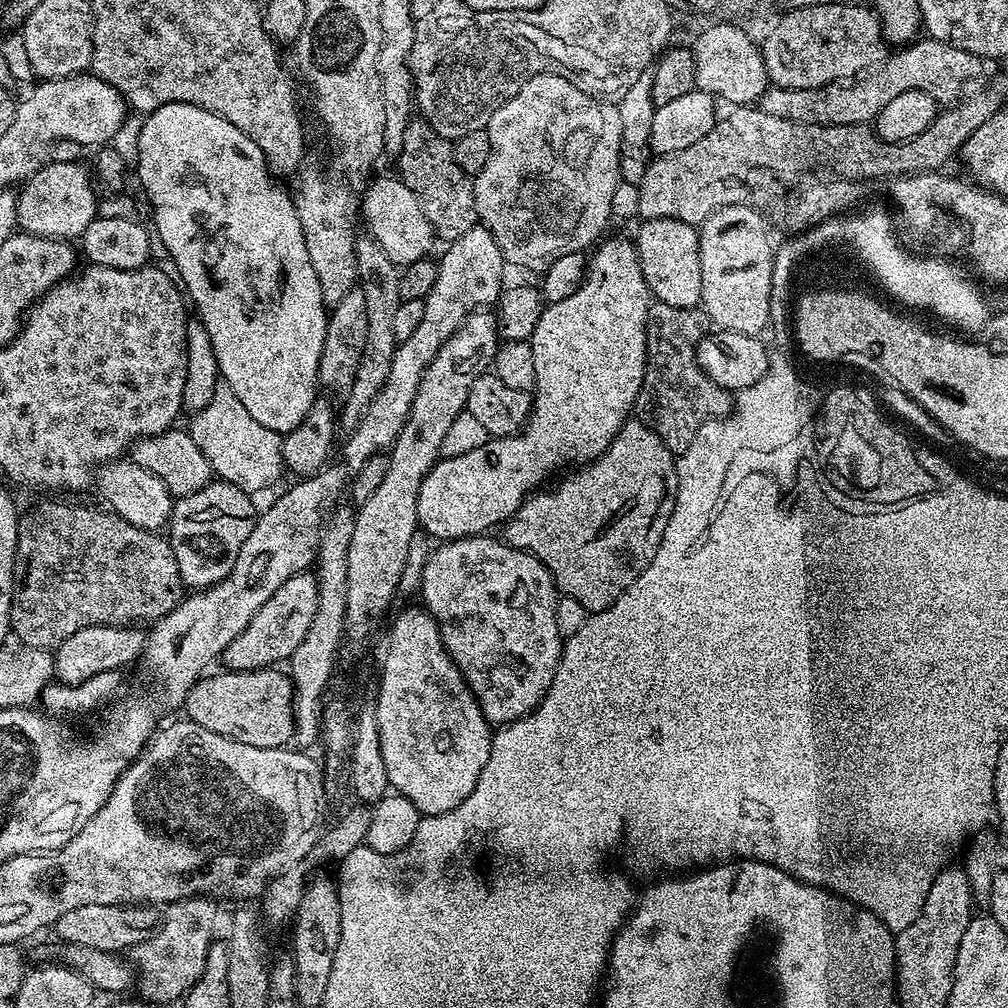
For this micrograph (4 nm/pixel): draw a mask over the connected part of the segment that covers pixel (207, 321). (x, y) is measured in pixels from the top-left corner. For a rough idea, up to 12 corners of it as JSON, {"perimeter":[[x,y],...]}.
{"perimeter":[[143,117],[134,176],[220,375],[287,434],[329,305],[226,118]]}

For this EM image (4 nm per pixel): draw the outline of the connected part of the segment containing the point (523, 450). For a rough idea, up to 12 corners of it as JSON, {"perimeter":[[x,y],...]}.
{"perimeter":[[601,239],[534,326],[528,423],[437,460],[417,525],[503,525],[633,415],[648,281]]}

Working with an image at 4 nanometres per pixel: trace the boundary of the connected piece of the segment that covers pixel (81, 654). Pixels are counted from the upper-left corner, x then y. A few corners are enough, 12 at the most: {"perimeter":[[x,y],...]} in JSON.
{"perimeter":[[86,626],[54,649],[54,676],[81,684],[141,659],[140,626]]}

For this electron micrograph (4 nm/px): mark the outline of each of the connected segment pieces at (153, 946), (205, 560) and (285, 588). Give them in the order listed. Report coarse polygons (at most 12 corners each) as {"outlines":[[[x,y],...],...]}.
{"outlines":[[[207,896],[176,900],[131,947],[139,995],[179,1001],[217,935]],[[216,478],[173,503],[166,539],[185,589],[234,570],[258,508]],[[311,571],[282,582],[226,646],[229,672],[291,661],[314,610]]]}

